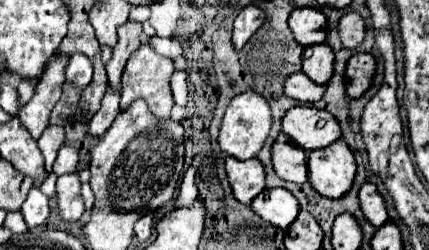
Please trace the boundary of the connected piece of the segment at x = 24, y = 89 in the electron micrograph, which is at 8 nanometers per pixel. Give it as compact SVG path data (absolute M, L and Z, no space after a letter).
M21 81L17 91L19 91L19 109L23 109L23 105L29 103L29 99L35 93L35 83L33 81Z

